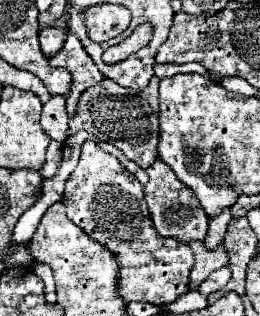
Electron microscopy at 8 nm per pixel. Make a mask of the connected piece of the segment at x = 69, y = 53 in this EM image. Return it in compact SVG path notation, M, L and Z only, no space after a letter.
M68 31L64 49L60 49L60 53L56 53L54 57L48 59L50 65L64 67L66 71L70 71L72 89L70 89L68 97L74 97L74 99L78 99L80 93L84 89L88 89L90 85L96 85L102 81L102 73L96 69L96 63L92 61L92 57L86 55L86 51L82 47L84 47L82 41L72 31Z

